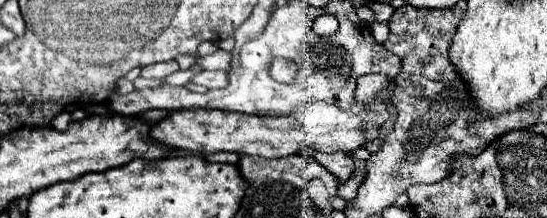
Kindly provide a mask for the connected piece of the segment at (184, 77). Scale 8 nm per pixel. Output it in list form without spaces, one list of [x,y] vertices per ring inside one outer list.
[[[193,64],[188,70],[177,71],[169,76],[165,80],[165,84],[170,86],[184,86],[191,81],[191,78],[201,72],[201,68],[197,64]]]

